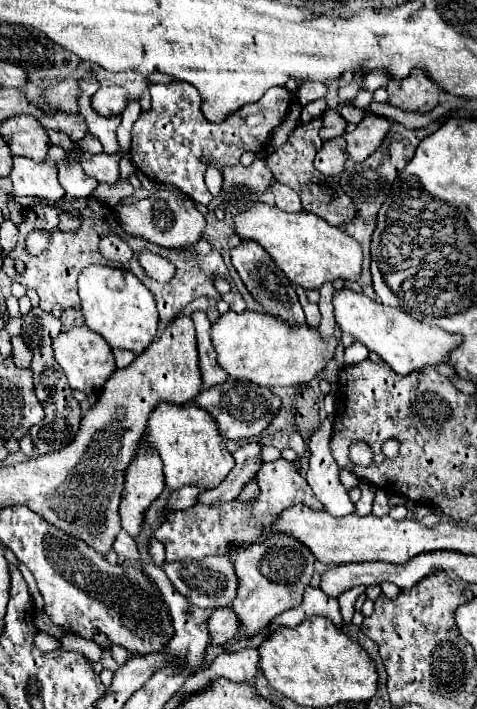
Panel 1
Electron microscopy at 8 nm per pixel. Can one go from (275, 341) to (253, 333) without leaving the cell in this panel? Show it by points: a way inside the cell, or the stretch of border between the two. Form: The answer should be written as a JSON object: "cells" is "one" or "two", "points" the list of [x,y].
{"cells":"one","points":[[263,341]]}

